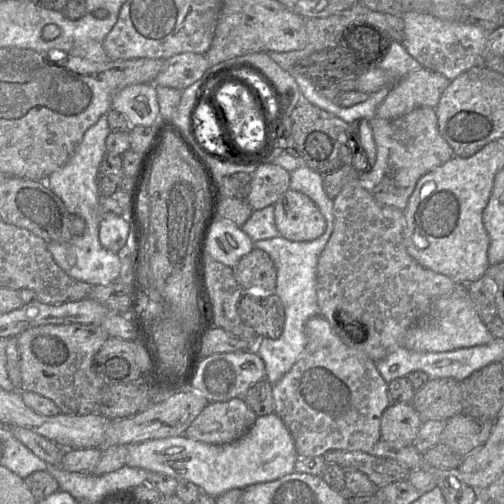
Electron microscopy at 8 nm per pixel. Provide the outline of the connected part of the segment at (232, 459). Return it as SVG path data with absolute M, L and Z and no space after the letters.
M269 414L258 416L244 436L228 444L208 444L184 435L128 444L127 466L164 473L176 480L188 480L197 485L202 492L217 497L230 489L244 489L253 484L271 482L291 474L295 472L294 465L297 459L299 457L289 430L278 415Z

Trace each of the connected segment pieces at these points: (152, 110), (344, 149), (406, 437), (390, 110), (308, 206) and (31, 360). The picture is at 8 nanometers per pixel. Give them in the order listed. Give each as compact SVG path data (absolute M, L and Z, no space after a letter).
M153 83L126 86L112 99L111 109L124 114L131 126L159 124L159 103Z
M305 100L297 104L290 117L291 133L287 136L284 151L296 158L302 166L307 166L323 177L336 172L344 164L352 163L355 169L367 166L364 151L363 155L360 155L358 148L356 148L355 155L351 152L349 147L350 124Z
M411 403L391 404L381 417L381 439L396 447L411 446L423 422Z
M424 68L413 71L392 86L378 105L375 116L391 120L417 107L435 108L450 81L443 75Z
M288 190L273 206L279 235L289 241L313 241L326 230L323 214L317 205L301 192Z
M46 324L23 331L17 337L21 390L34 392L52 400L63 414L98 413L101 390L106 384L93 371L92 361L109 337L100 324Z

